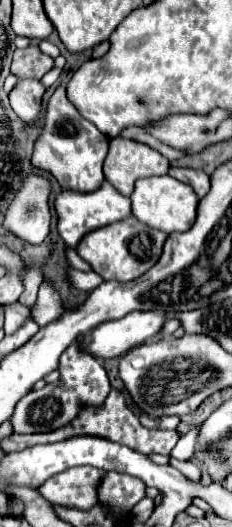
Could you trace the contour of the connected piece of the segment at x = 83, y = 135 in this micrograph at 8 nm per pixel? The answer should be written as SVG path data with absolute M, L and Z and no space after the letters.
M59 84L49 100L45 122L43 122L43 132L35 140L31 164L39 170L47 168L47 172L53 174L57 182L61 184L61 188L65 190L91 192L91 190L97 190L101 182L105 180L103 160L107 156L107 148L109 148L109 138L101 134L97 126L91 124L91 120L79 114L79 110L67 98L65 84Z

